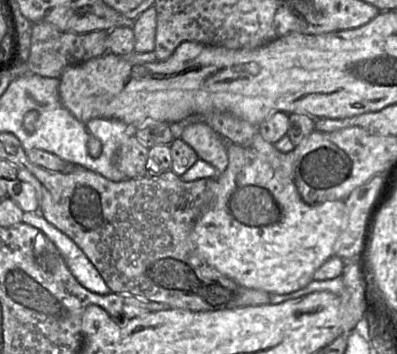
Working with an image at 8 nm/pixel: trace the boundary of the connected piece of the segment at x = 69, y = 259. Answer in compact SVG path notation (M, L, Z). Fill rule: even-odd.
M26 212L22 217L23 223L39 229L55 244L69 270L84 288L100 295L111 293L96 267L70 237L49 223L39 212Z

